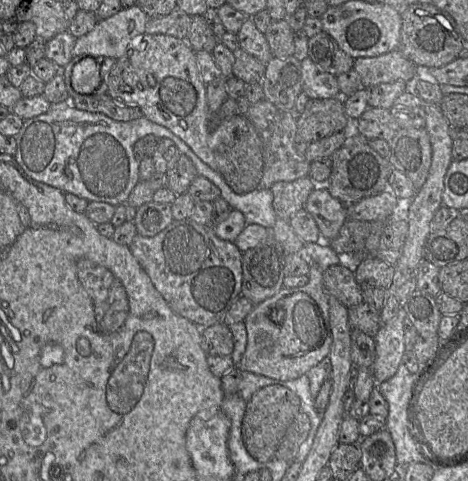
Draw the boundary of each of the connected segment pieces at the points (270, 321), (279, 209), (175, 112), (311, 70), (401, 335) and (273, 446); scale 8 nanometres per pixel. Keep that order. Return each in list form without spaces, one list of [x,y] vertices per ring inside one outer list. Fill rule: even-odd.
[[[311,263],[309,282],[299,287],[283,287],[275,295],[255,305],[246,316],[244,323],[247,329],[245,352],[237,365],[240,370],[288,381],[307,374],[330,354],[333,342],[329,318],[329,295],[323,280],[324,271],[317,264]]]
[[[309,176],[274,183],[270,189],[277,217],[289,220],[305,207],[308,196],[315,187],[316,183]]]
[[[143,34],[136,37],[127,52],[117,59],[109,76],[108,94],[125,105],[139,108],[144,117],[180,137],[203,162],[224,178],[234,192],[252,192],[259,187],[263,175],[261,137],[251,121],[242,114],[226,118],[217,127],[211,127],[206,87],[199,71],[196,52],[186,40],[165,34]]]
[[[310,57],[301,61],[302,88],[311,99],[340,96],[337,77],[321,69]]]
[[[403,308],[396,317],[375,334],[376,357],[372,366],[377,383],[393,377],[402,362],[405,353],[405,317]]]
[[[272,384],[256,391],[247,401],[242,419],[242,440],[249,453],[259,461],[276,459],[276,451],[294,415],[302,410],[300,398],[290,388],[281,384]]]

